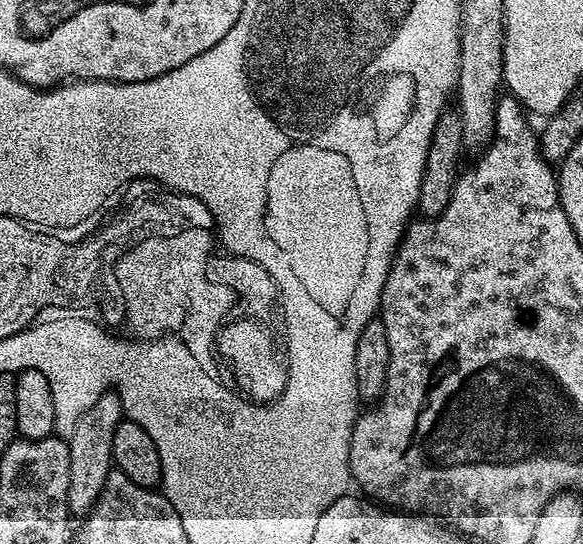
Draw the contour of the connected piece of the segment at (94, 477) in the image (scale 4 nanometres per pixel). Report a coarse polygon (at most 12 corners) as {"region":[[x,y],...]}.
{"region":[[118,393],[103,394],[77,420],[69,448],[72,515],[95,509],[124,421]]}

